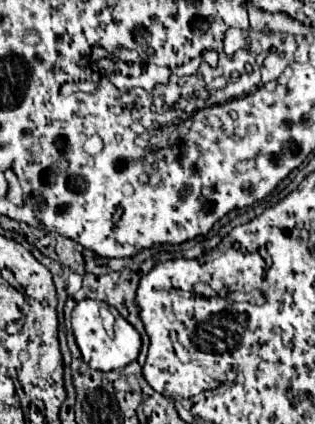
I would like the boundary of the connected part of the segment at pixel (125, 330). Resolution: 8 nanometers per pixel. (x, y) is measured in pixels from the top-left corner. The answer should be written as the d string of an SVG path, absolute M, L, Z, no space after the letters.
M82 300L76 304L74 312L72 312L72 332L76 338L76 344L82 352L84 362L94 368L94 370L102 370L102 372L110 372L110 370L118 370L122 366L128 366L130 362L134 362L134 358L138 358L140 352L140 334L132 328L132 324L128 324L114 308L110 308L112 316L114 316L114 332L112 336L106 334L100 314L98 314L100 302L98 300Z

